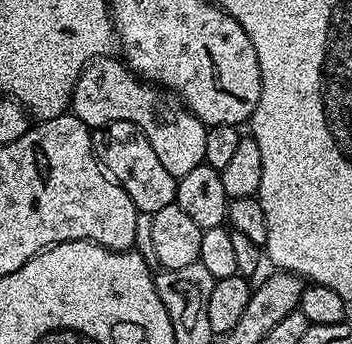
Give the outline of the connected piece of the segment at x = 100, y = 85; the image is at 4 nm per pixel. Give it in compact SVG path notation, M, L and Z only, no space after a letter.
M116 56L97 57L82 71L73 89L71 112L90 130L102 129L107 123L135 123L135 127L147 135L147 143L155 147L155 155L159 155L163 167L167 167L175 178L187 175L187 171L195 171L195 167L205 164L207 126L177 94L152 81L142 81L130 71L124 60Z

